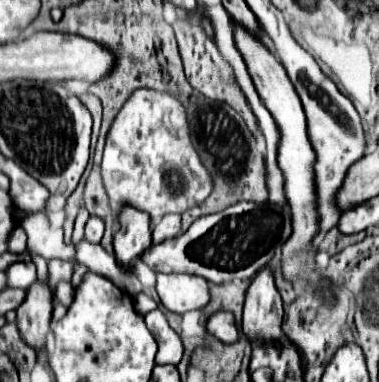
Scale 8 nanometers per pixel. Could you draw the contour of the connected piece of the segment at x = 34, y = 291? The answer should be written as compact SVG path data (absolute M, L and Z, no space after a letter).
M35 281L27 289L27 297L17 309L17 325L27 343L33 343L39 351L45 345L53 313L53 289L47 281Z

